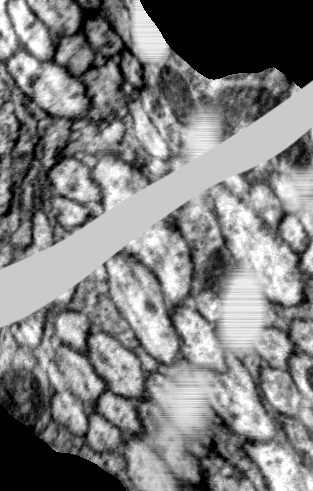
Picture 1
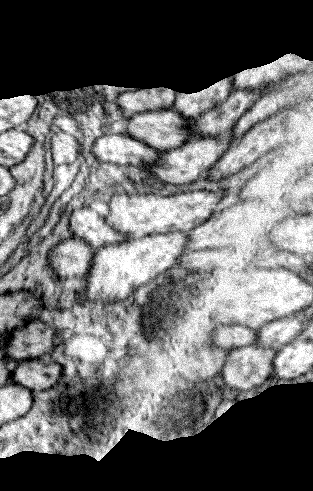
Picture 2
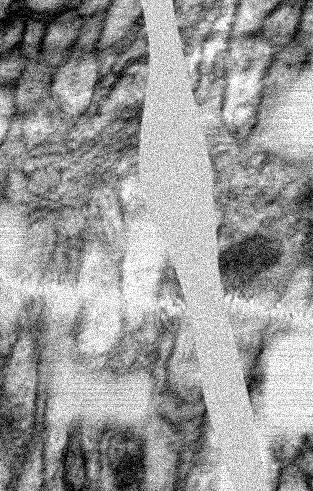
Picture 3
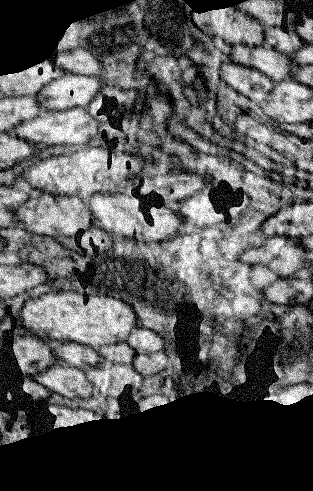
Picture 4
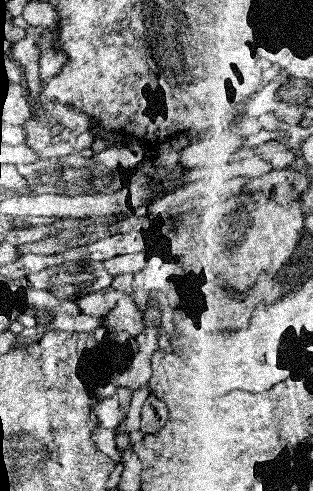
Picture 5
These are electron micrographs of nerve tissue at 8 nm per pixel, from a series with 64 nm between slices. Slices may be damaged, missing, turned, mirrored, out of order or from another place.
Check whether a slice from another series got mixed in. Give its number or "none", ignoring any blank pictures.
5

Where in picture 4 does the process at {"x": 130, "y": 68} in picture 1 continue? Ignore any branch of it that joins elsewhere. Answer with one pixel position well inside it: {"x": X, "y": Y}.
{"x": 287, "y": 291}

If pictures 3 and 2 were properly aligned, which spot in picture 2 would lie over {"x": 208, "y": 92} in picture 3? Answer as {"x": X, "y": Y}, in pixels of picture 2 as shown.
{"x": 6, "y": 277}

